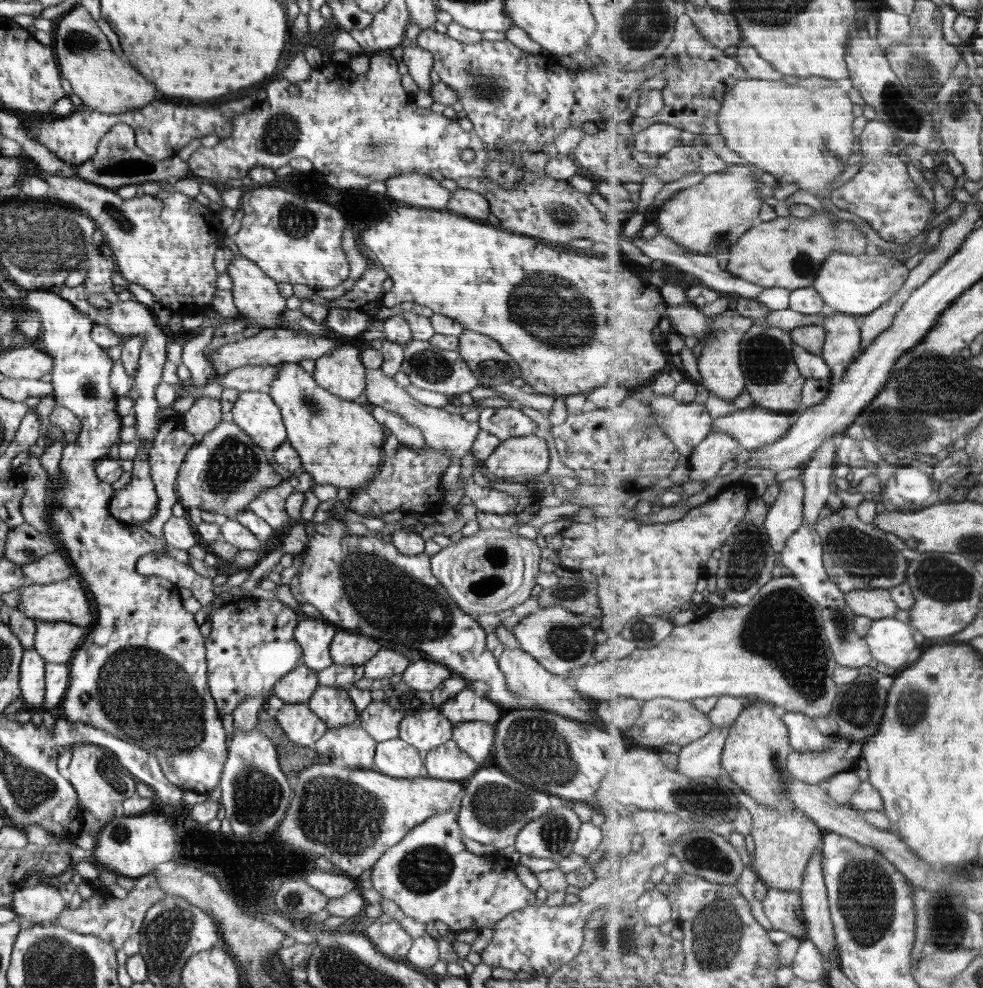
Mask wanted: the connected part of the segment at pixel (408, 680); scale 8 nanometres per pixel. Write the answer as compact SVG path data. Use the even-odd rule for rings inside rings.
M415 659L403 672L403 682L415 691L431 693L453 675L443 664Z

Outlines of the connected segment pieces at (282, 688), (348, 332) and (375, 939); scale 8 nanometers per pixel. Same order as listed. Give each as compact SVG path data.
M301 662L274 685L274 696L283 704L307 704L318 685L317 672Z
M329 309L325 324L339 337L356 337L364 332L371 323L371 317L354 309Z
M372 921L365 934L382 954L395 960L406 958L413 943L410 934L397 921Z

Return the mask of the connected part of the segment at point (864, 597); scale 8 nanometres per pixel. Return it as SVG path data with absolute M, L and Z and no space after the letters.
M888 587L850 591L849 603L859 615L869 616L877 620L894 618L903 609L894 598L892 588Z

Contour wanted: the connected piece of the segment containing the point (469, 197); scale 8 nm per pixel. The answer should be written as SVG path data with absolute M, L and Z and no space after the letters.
M460 187L451 192L447 202L447 209L457 215L482 222L486 222L488 215L491 213L489 202L481 194Z

